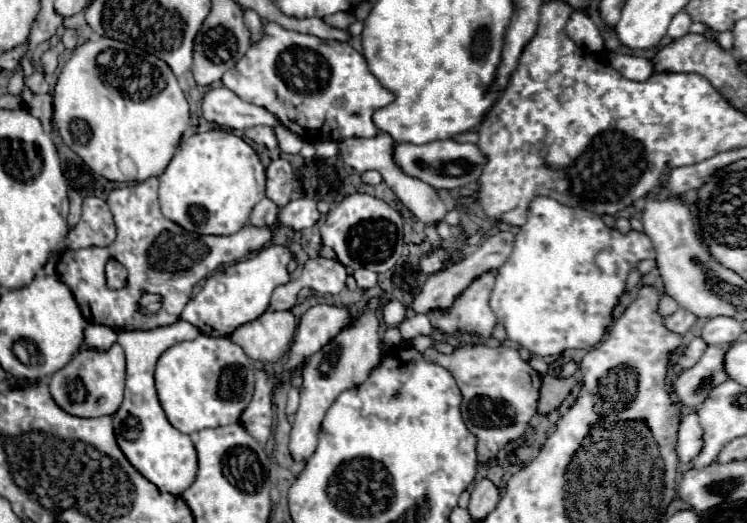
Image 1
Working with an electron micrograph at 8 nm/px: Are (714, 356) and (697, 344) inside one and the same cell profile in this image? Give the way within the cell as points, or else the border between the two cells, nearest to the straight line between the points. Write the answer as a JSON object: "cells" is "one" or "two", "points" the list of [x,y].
{"cells":"two","points":[[681,370],[690,369],[693,365],[696,365],[708,346]]}

